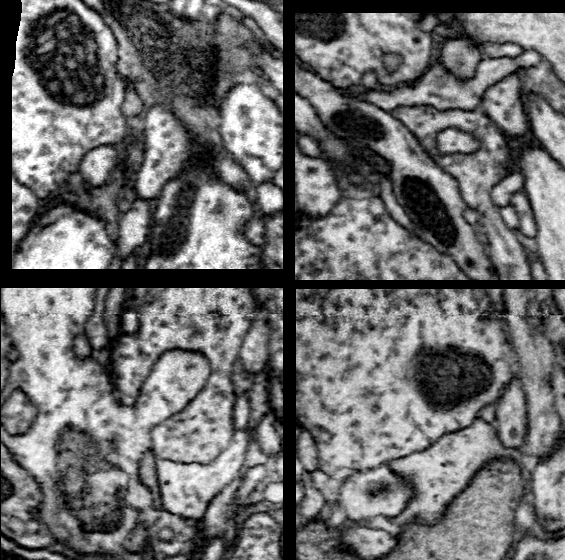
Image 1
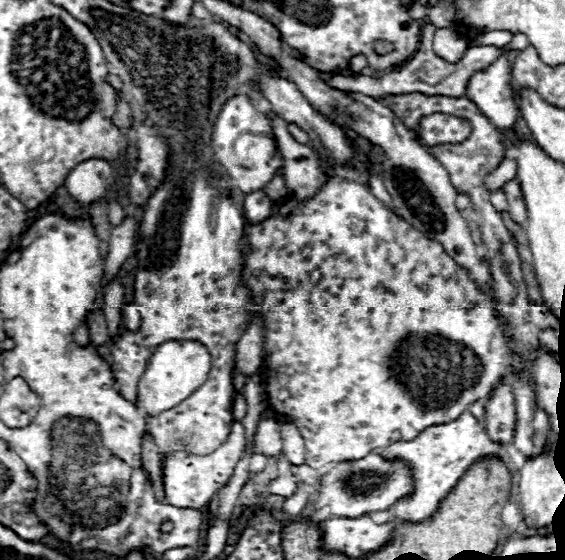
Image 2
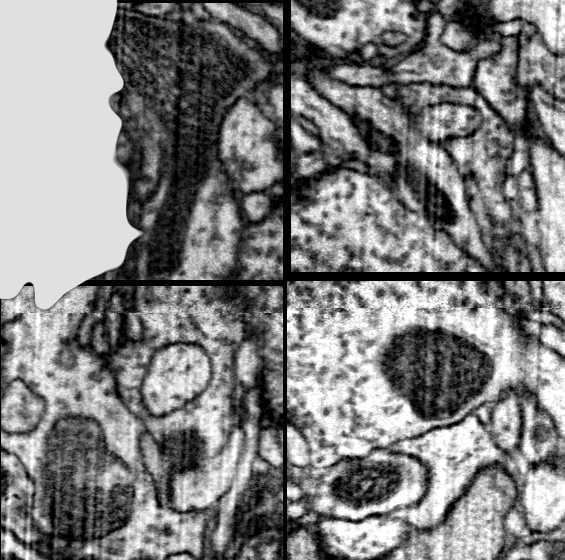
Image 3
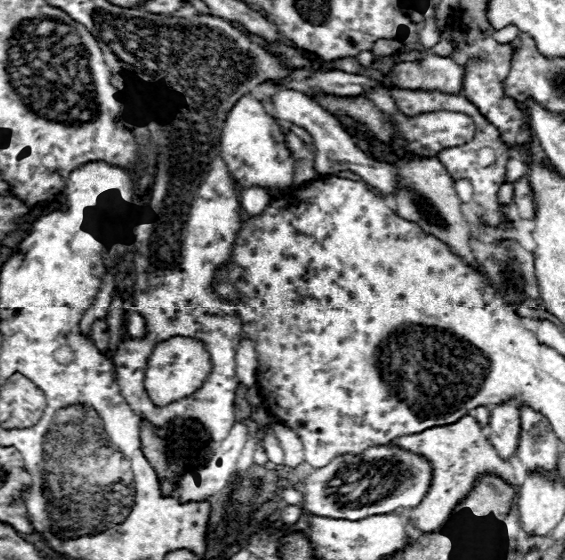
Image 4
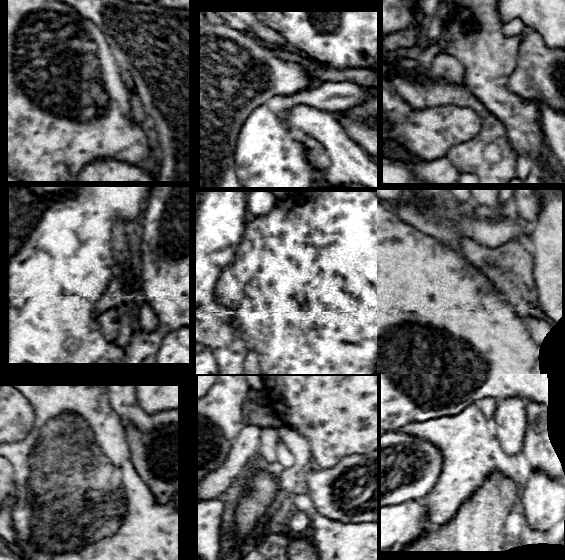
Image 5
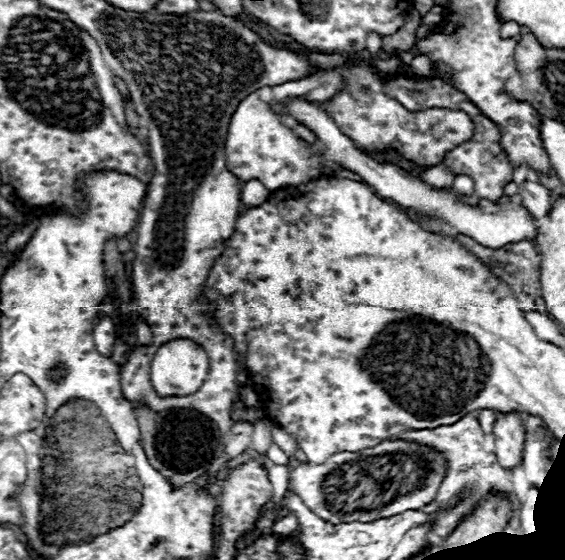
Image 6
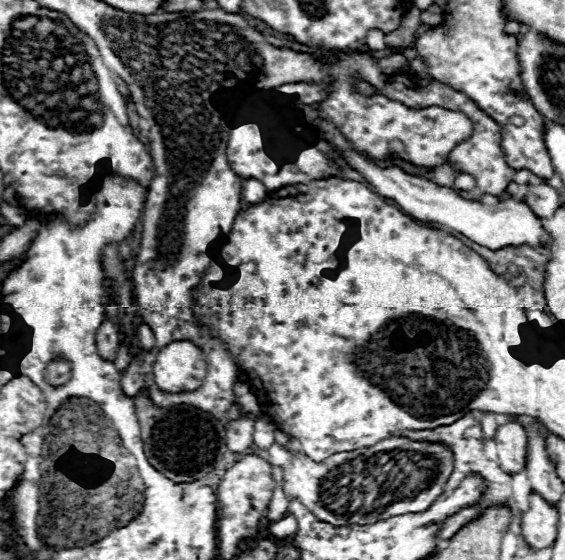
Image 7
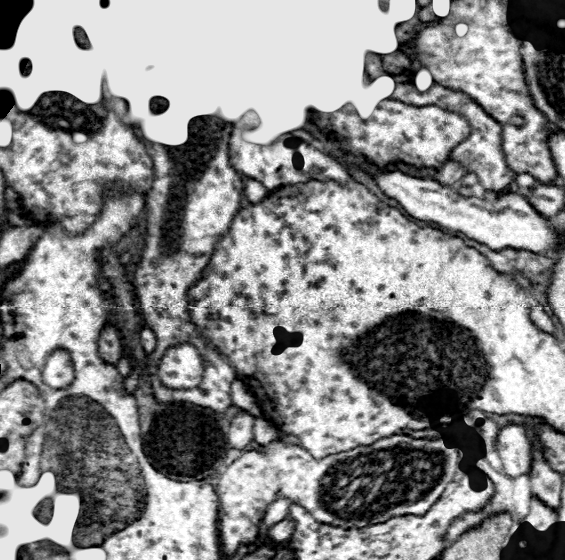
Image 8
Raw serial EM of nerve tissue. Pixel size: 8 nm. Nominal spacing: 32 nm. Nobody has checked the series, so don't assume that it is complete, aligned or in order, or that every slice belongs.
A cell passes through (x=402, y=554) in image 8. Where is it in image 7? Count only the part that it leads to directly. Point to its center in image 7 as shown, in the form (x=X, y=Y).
(x=361, y=558)

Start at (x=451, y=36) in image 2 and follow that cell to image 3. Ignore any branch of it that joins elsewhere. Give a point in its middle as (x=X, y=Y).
(x=455, y=36)

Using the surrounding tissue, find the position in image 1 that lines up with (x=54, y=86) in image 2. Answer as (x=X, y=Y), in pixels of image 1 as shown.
(x=65, y=74)

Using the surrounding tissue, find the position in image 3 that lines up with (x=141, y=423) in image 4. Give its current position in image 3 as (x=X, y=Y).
(x=141, y=429)

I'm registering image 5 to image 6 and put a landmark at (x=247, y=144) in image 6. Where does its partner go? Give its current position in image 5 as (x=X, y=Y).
(x=258, y=156)

